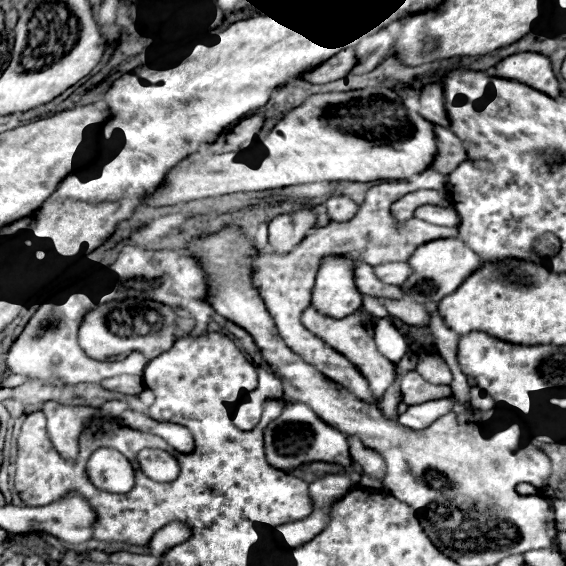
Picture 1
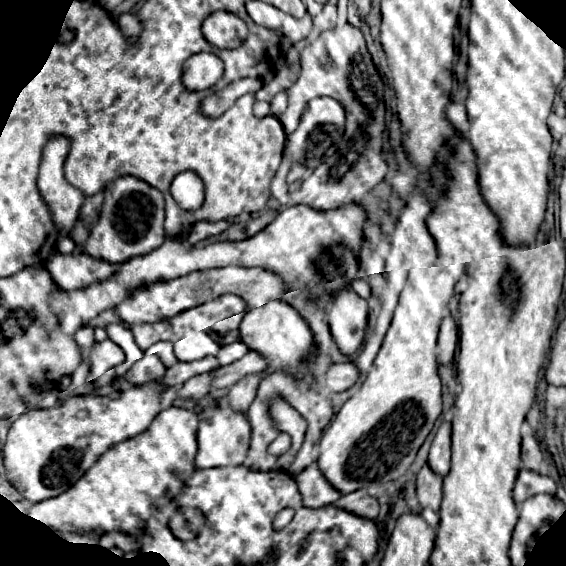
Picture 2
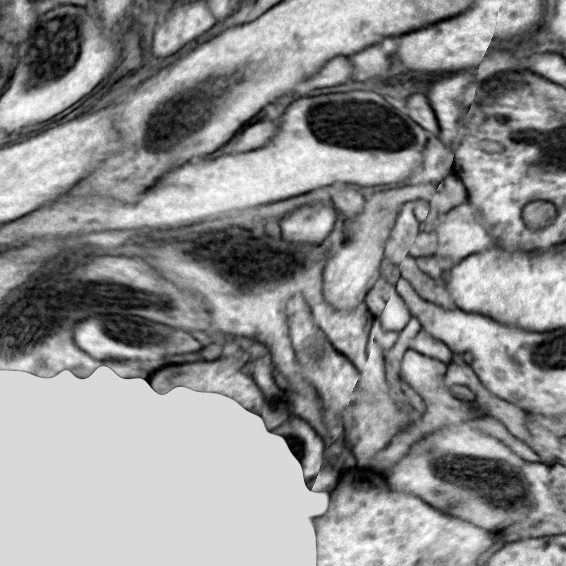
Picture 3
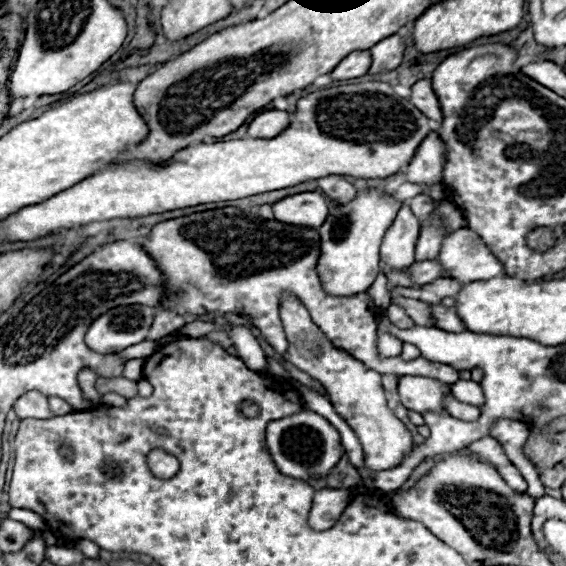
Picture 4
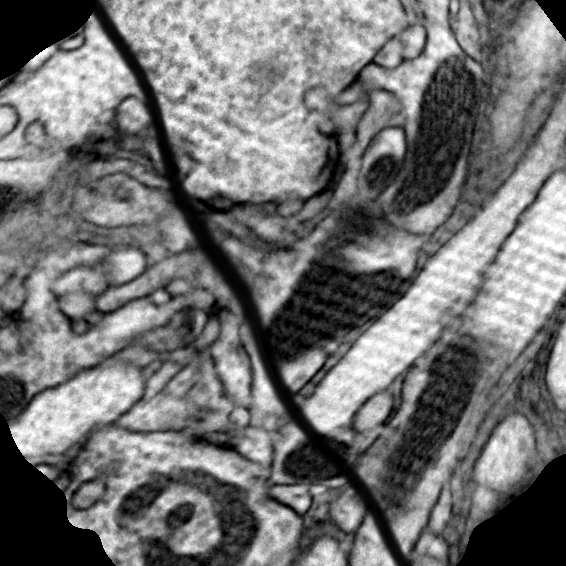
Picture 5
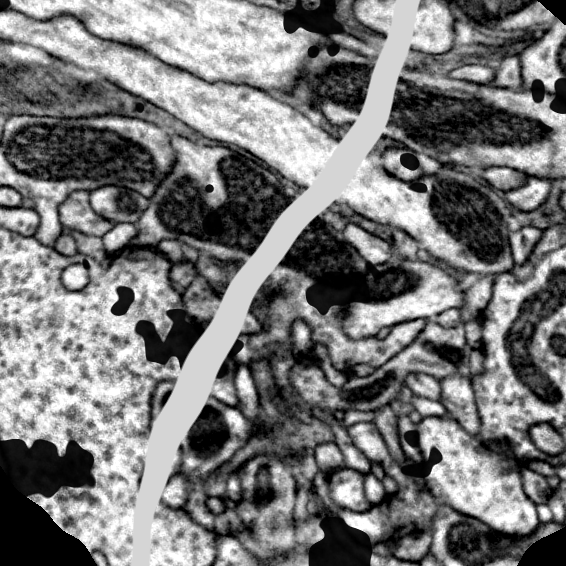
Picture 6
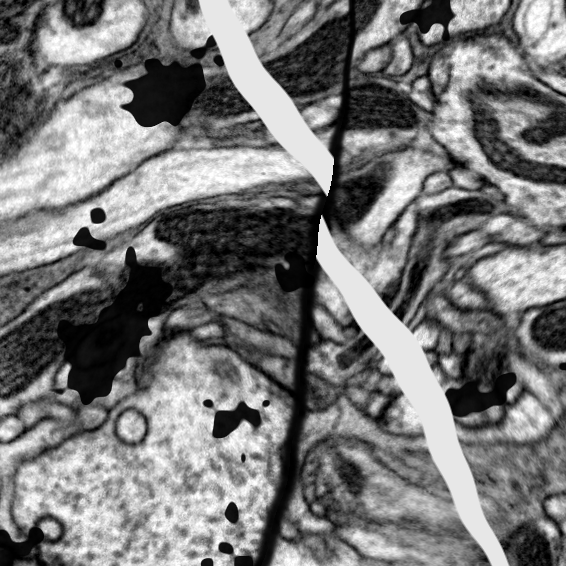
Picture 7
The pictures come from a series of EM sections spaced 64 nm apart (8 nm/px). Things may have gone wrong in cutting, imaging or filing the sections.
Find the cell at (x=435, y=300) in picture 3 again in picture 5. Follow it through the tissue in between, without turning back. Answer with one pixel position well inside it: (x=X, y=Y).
(x=133, y=355)

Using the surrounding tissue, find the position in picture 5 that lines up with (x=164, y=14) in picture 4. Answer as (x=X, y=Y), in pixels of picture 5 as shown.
(x=528, y=426)

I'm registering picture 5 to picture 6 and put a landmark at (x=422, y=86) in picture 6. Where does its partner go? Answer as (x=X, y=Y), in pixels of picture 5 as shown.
(x=441, y=452)

